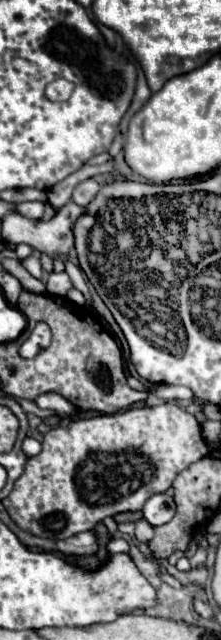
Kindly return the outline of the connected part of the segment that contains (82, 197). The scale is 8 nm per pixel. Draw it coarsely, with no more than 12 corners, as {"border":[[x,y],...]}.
{"border":[[85,179],[73,189],[73,201],[85,205],[97,195],[95,179]]}

